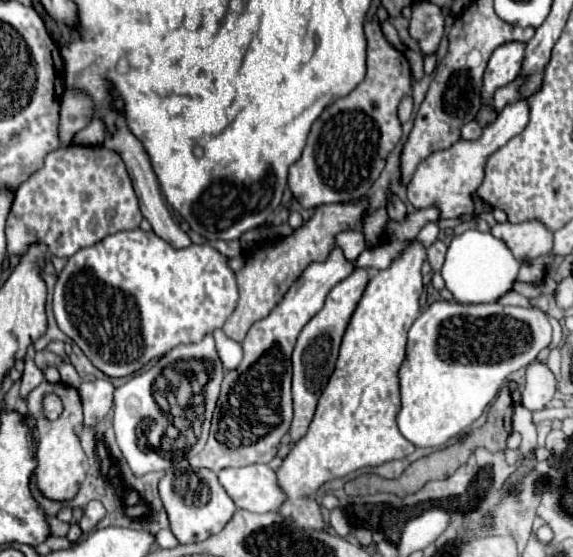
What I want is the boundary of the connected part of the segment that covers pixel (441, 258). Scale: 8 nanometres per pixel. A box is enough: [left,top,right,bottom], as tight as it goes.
[427,240,447,272]

